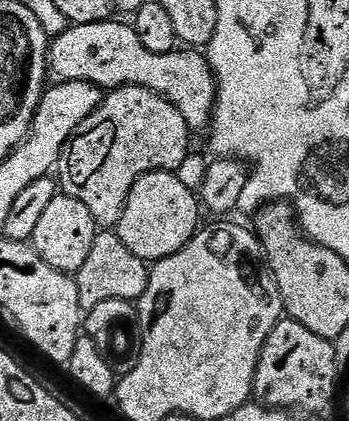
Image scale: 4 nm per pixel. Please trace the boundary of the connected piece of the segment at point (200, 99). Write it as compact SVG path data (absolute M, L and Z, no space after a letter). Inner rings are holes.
M117 18L90 24L75 24L66 28L63 34L52 37L49 46L49 76L58 84L67 82L91 82L97 88L109 90L134 84L140 88L149 88L155 94L167 98L179 114L187 122L190 130L208 129L213 118L213 107L217 101L217 80L208 59L197 50L174 50L167 54L151 54L143 42L139 42L139 34L135 34L132 23L120 24Z

